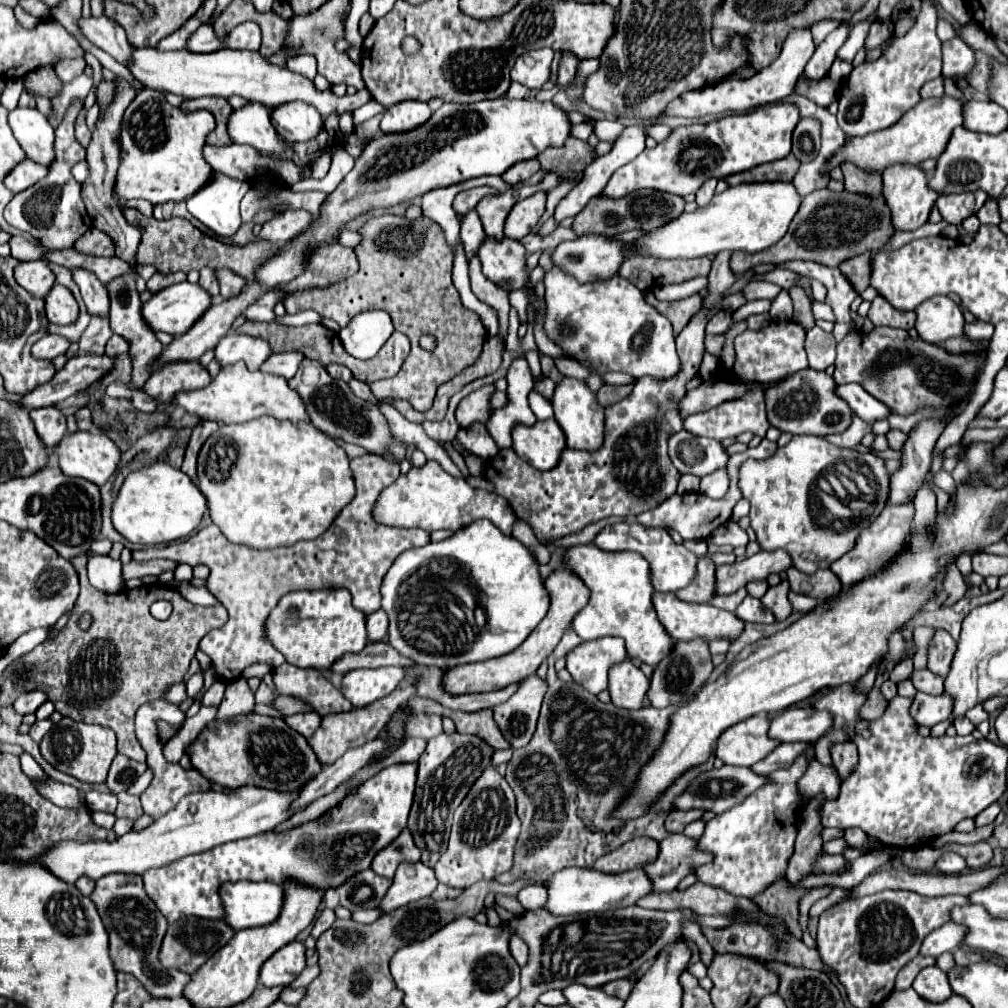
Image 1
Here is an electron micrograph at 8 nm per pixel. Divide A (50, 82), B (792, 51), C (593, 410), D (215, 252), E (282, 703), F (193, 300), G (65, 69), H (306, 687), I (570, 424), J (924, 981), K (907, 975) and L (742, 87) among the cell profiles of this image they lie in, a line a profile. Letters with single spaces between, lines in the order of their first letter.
A
B L
C I
D
E
F
G
H
J
K

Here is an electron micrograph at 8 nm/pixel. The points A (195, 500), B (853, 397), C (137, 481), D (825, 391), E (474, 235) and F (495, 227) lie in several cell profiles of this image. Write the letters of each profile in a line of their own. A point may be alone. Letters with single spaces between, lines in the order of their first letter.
A C
B
D
E
F

